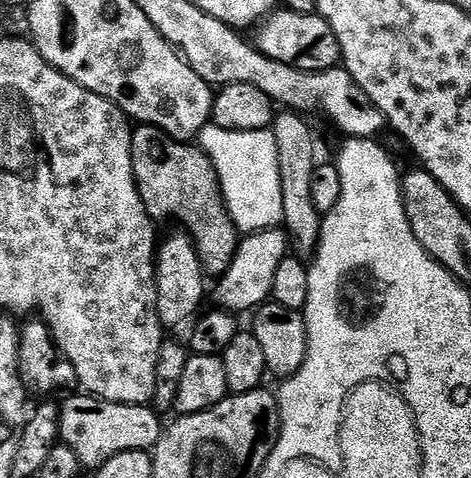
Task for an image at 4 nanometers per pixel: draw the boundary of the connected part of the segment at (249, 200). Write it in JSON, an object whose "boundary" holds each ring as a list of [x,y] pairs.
{"boundary":[[[210,124],[199,132],[197,142],[217,170],[223,200],[235,227],[247,234],[279,228],[283,222],[283,191],[274,131],[225,131]]]}

